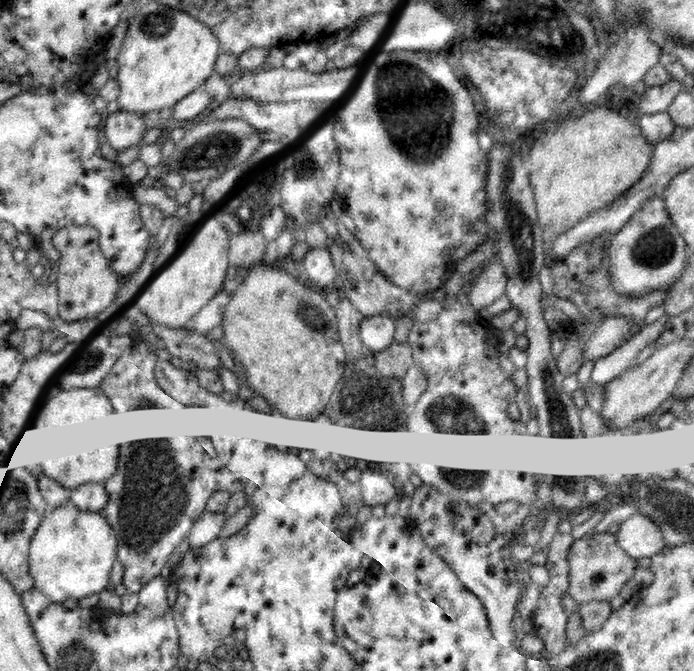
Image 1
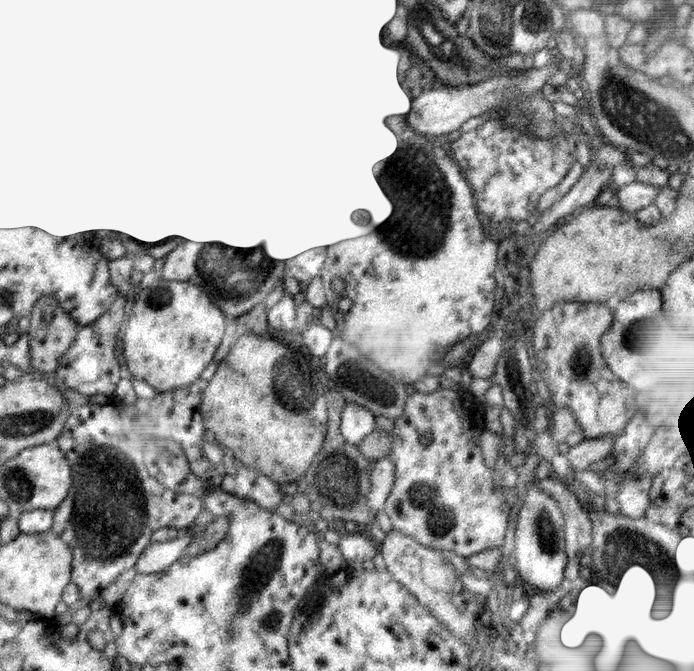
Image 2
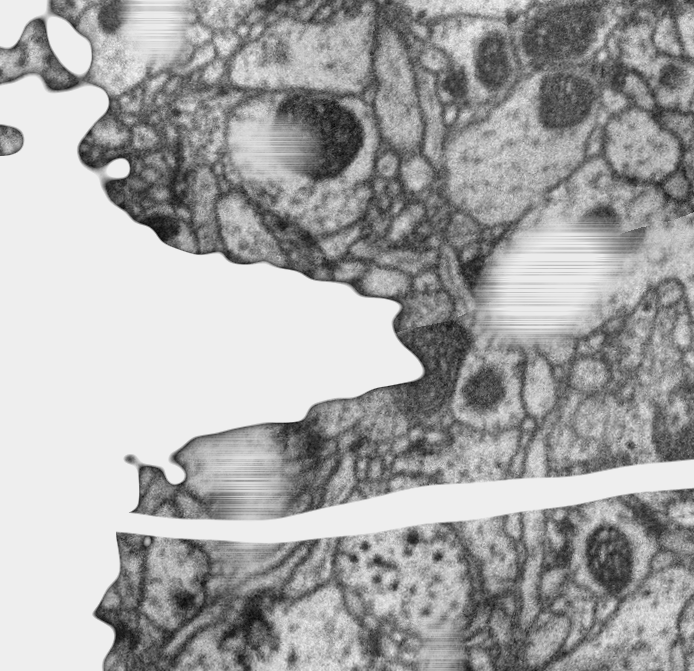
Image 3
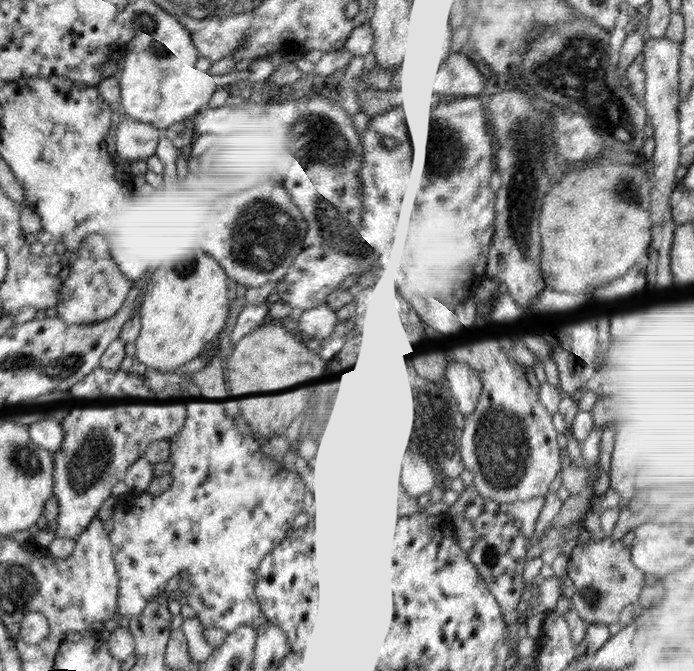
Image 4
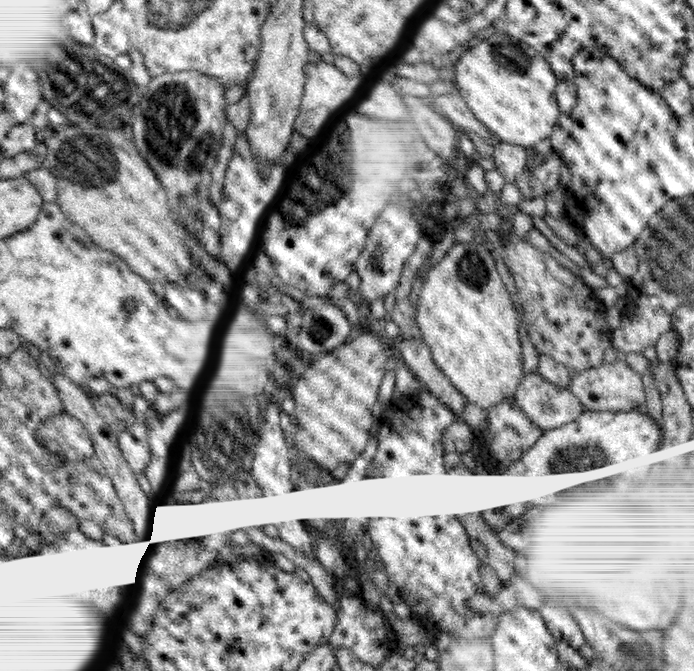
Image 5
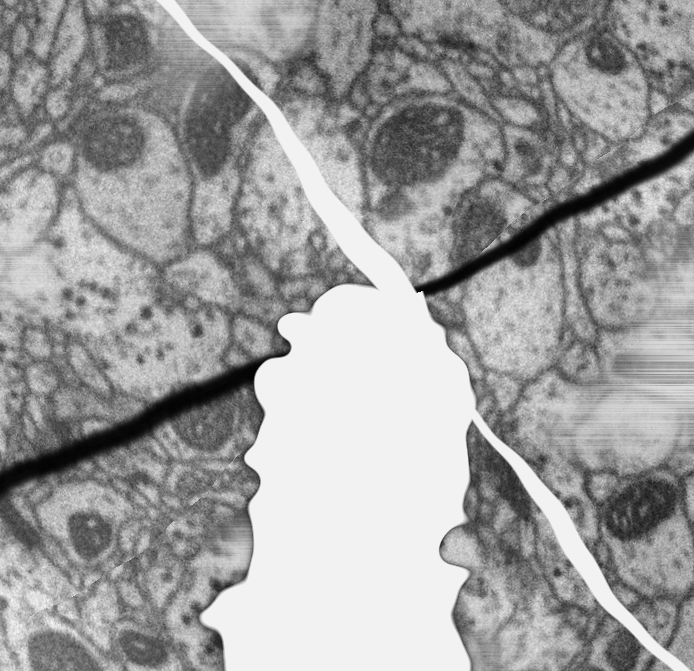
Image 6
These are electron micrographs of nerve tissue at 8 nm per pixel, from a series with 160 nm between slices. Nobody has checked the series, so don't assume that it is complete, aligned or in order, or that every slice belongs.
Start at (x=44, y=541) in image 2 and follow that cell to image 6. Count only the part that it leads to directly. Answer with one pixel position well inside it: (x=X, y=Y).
(x=649, y=542)

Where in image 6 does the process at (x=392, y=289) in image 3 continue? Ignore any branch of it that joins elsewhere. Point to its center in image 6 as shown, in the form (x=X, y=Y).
(x=258, y=339)

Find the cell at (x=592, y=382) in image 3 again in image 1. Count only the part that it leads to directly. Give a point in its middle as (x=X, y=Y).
(x=643, y=387)

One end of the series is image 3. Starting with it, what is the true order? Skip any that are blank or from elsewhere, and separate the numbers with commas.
3, 5, 6, 4, 1, 2

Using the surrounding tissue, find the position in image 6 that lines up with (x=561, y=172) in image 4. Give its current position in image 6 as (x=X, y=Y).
(x=170, y=137)

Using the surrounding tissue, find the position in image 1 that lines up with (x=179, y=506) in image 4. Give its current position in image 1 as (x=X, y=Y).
(x=237, y=552)

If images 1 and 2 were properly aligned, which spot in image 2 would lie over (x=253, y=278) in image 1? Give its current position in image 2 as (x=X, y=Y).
(x=240, y=365)

